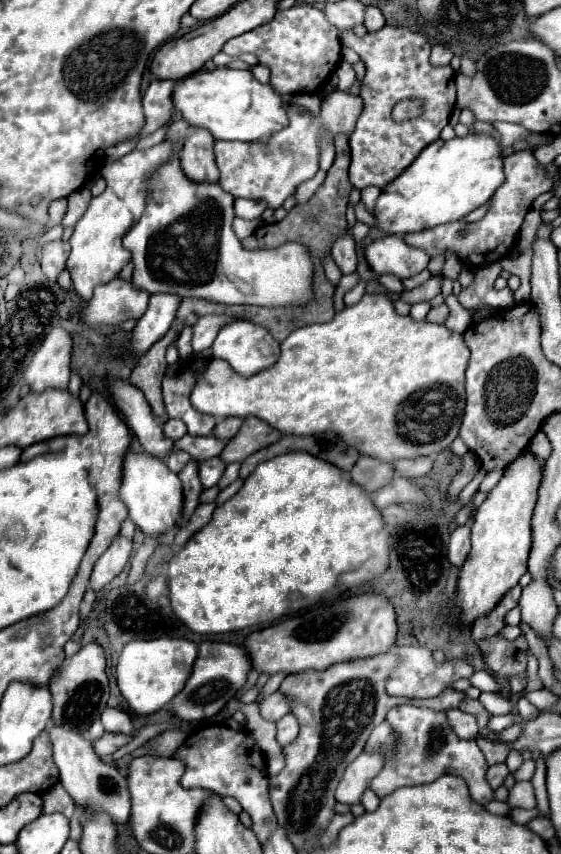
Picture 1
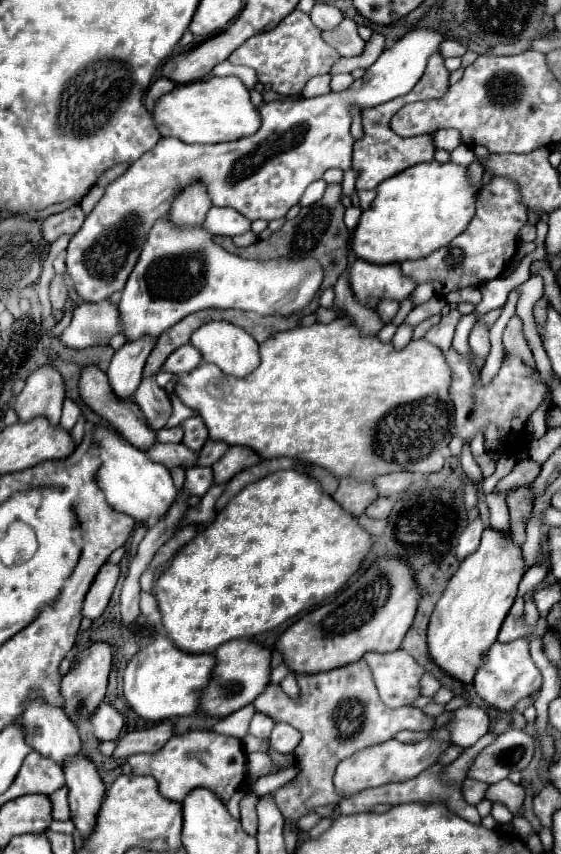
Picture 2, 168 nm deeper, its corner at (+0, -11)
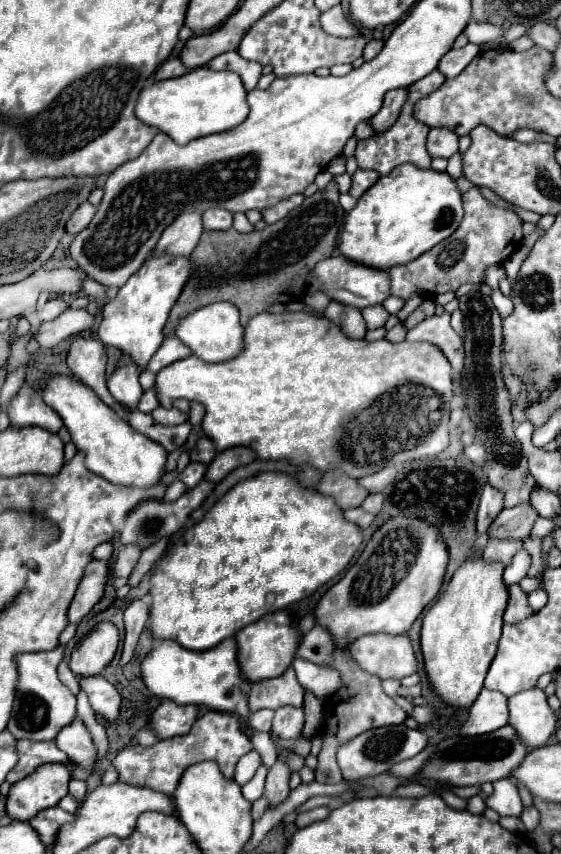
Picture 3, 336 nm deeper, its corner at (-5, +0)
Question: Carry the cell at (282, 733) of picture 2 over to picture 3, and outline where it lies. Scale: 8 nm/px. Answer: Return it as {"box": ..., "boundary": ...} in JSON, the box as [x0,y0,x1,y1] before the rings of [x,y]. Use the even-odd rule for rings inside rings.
{"box":[272,706,304,738],"boundary":[[[280,706],[274,712],[272,732],[280,738],[296,738],[304,726],[304,710],[294,706]]]}

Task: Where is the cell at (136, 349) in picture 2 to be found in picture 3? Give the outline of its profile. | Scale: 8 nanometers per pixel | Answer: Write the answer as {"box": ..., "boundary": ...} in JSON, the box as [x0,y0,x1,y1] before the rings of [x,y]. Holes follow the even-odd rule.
{"box":[108,362,142,410],"boundary":[[[132,362],[128,366],[118,368],[110,378],[108,378],[108,390],[114,396],[116,402],[126,406],[128,410],[136,410],[138,400],[142,396],[142,388],[138,382],[138,366]]]}

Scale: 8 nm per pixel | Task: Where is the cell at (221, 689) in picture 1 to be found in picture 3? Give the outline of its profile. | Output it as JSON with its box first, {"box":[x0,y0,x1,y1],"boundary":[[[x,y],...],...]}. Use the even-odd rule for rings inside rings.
{"box":[236,610,300,682],"boundary":[[[278,610],[272,614],[262,616],[258,622],[246,626],[236,634],[238,640],[238,662],[244,672],[244,676],[250,682],[256,682],[256,678],[276,678],[290,668],[292,660],[296,658],[296,650],[300,646],[300,632],[294,628],[292,616],[286,610]]]}

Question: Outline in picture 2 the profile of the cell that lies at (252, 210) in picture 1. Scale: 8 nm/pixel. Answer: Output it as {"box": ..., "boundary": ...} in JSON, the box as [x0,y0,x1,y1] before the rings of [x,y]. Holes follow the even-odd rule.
{"box":[205,207,251,237],"boundary":[[[211,207],[205,219],[205,227],[211,229],[213,235],[227,235],[227,237],[235,237],[235,235],[243,235],[251,229],[251,221],[243,215],[239,215],[239,211],[235,209],[221,209],[221,207]]]}

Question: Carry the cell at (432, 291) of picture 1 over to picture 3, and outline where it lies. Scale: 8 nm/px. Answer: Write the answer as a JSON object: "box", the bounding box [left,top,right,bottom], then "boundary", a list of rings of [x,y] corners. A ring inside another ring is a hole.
{"box":[324,302,366,338],"boundary":[[[330,302],[324,316],[330,322],[334,322],[336,326],[340,326],[340,330],[348,338],[364,338],[364,334],[366,334],[366,322],[364,322],[360,310],[356,310],[352,306],[340,306],[336,302]]]}

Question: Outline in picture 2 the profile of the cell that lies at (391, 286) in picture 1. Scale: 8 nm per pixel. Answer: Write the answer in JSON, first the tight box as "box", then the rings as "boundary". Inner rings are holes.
{"box":[377,299,401,323],"boundary":[[[385,299],[385,301],[379,301],[377,311],[383,317],[383,321],[389,323],[395,317],[395,313],[399,311],[399,305],[401,305],[401,301],[397,301],[397,299]]]}

